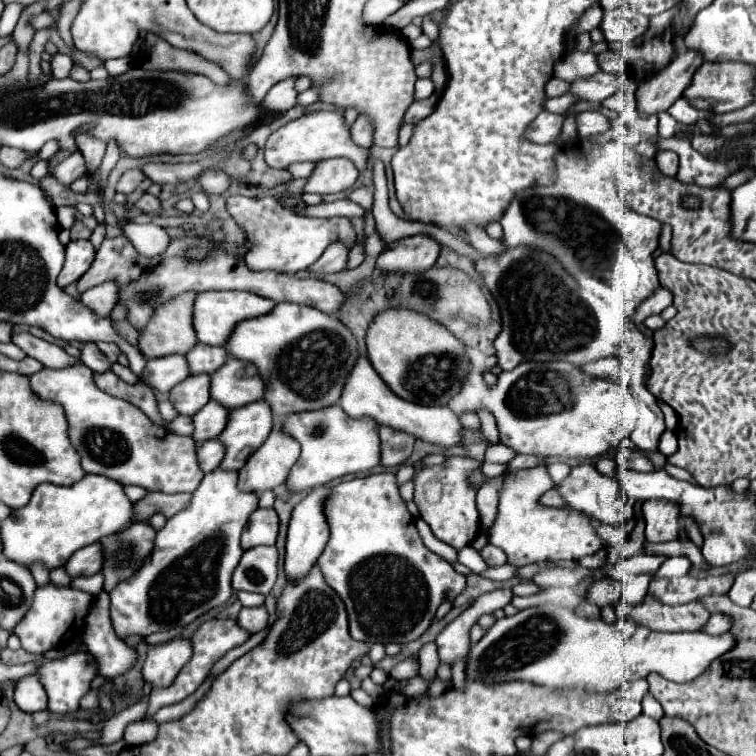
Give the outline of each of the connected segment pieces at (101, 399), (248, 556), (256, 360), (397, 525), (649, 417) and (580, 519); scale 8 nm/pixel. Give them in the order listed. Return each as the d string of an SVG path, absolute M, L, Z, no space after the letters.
M83 363L63 369L43 367L29 379L31 389L41 399L59 401L65 407L69 439L81 455L87 473L105 475L119 483L139 485L147 491L161 493L193 493L201 483L203 471L197 467L195 441L153 425L153 421L149 421L149 417L145 417L135 405L97 389L93 383L93 371Z
M261 545L247 549L233 571L235 591L253 591L267 595L277 579L277 547Z
M277 303L267 315L239 321L223 347L229 357L257 367L269 385L269 395L263 395L263 401L269 403L273 415L335 405L357 361L357 341L337 317L295 303Z
M393 473L369 475L331 487L323 513L331 527L331 537L317 565L327 585L335 589L347 607L349 631L353 639L365 643L409 643L423 635L423 631L431 625L437 607L445 599L455 599L465 589L465 575L457 573L451 563L423 545L413 525L415 519L399 495Z
M643 389L641 395L633 395L639 403L641 409L641 421L637 423L631 439L637 445L637 449L641 451L657 451L659 449L659 437L665 431L665 419L663 419L663 411L657 405L657 399Z
M545 467L511 471L501 489L499 511L489 529L489 543L503 549L509 563L523 567L535 561L579 561L581 557L597 553L605 543L621 543L633 529L633 519L619 527L601 525L591 517L569 511L553 509L539 503L539 497L551 489L551 477Z

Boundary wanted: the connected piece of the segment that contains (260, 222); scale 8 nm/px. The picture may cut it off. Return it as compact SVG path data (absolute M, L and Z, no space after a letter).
M267 195L261 199L253 197L229 197L227 211L235 219L235 223L245 231L245 239L251 243L249 251L245 253L243 261L253 271L279 271L279 273L297 273L313 265L321 253L333 241L345 241L345 245L353 247L357 241L355 229L349 219L345 217L307 217L299 215L295 207L281 205L279 197Z

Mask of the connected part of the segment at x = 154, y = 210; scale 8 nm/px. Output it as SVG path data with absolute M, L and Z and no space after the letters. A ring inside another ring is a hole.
M145 193L142 198L135 203L135 207L139 207L143 213L147 215L157 215L161 209L160 201L157 197Z

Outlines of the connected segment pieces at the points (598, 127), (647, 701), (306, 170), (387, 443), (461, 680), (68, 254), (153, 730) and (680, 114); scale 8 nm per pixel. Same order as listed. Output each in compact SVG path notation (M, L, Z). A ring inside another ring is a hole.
M585 111L585 113L579 113L577 117L577 131L581 137L605 133L609 127L611 123L601 111ZM585 129L591 129L591 131L585 131Z
M647 693L645 697L643 697L643 711L647 713L647 715L651 715L653 719L661 719L663 717L663 709L661 709L661 705L655 701L655 697L651 695L651 693Z
M300 162L294 163L290 165L287 170L291 173L293 178L309 178L313 169L315 167L315 163L311 162Z
M379 427L379 437L381 437L381 463L385 467L401 465L413 453L415 437L409 437L409 433L401 433L389 427Z
M465 659L463 661L459 661L457 665L453 665L453 687L455 689L463 689L465 687Z
M69 241L65 245L65 263L59 273L57 285L67 287L69 283L77 281L93 263L95 249L89 241Z
M145 720L134 721L130 723L123 734L127 746L142 745L153 741L158 733L158 725L156 722L148 722Z
M681 97L679 101L675 101L675 103L667 109L667 113L669 113L675 121L679 121L679 123L683 123L683 125L689 125L689 123L701 119L701 117L705 117L705 119L711 117L711 115L705 113L705 111L697 111L697 109L693 109L693 107L687 103L685 97Z

